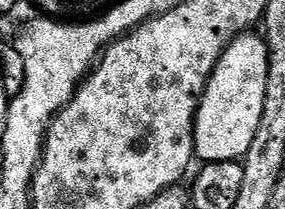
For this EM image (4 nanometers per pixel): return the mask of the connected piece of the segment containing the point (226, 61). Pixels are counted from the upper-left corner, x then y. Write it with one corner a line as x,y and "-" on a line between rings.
231,47
222,52
194,115
194,155
199,162
237,161
245,157
256,137
264,110
268,61
268,51
264,47

